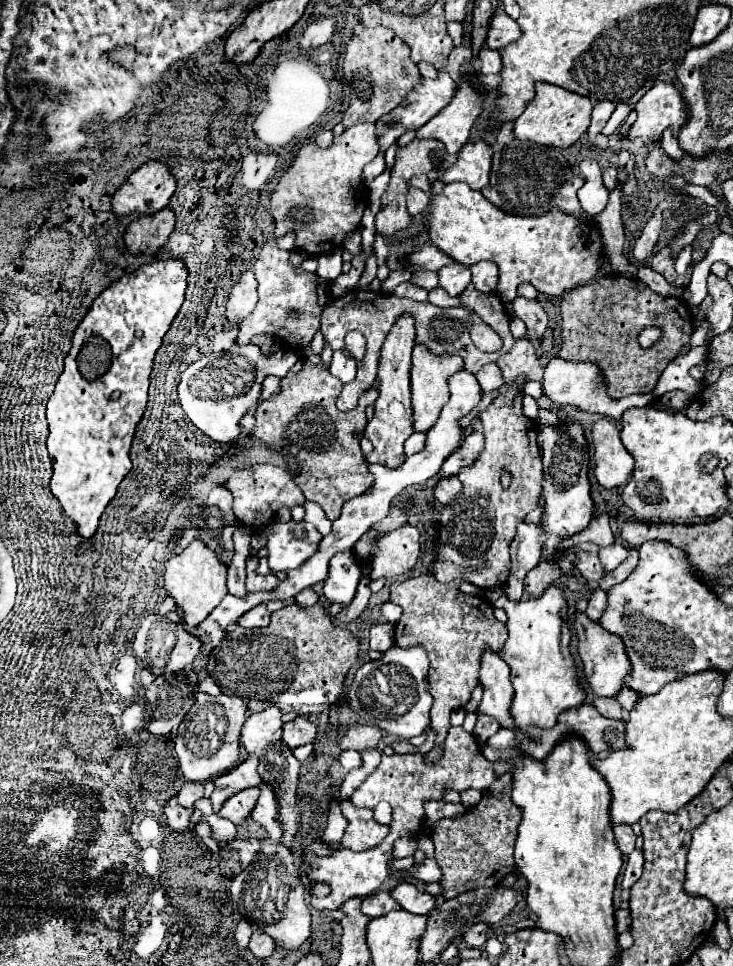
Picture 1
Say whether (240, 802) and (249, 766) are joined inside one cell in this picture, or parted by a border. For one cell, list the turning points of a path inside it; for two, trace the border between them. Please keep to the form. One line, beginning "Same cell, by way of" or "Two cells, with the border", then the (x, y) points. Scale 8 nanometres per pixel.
Two cells, with the border (218, 814), (221, 807), (223, 807), (223, 803), (230, 796), (243, 791), (243, 789), (261, 787)

